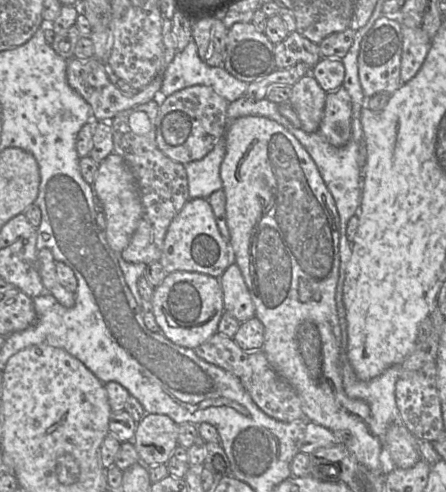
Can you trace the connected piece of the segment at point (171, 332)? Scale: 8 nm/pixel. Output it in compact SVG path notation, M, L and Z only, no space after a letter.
M191 271L169 273L163 282L154 288L150 310L166 338L179 346L194 349L218 332L218 324L224 313L223 292L219 278Z

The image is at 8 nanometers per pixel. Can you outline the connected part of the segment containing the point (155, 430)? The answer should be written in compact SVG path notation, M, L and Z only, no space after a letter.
M147 414L137 423L132 442L147 467L166 464L178 446L178 424L167 415Z

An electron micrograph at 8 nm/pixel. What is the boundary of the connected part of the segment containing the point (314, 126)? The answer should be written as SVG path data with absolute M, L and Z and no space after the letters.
M311 73L291 86L288 103L297 113L305 132L317 132L324 114L325 97L326 92Z

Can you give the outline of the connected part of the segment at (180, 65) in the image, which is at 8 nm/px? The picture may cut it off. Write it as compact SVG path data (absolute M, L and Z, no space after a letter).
M191 39L165 69L162 86L153 100L161 106L168 96L194 85L210 86L231 103L245 94L249 83L235 78L224 67L204 63L198 55L195 41Z

